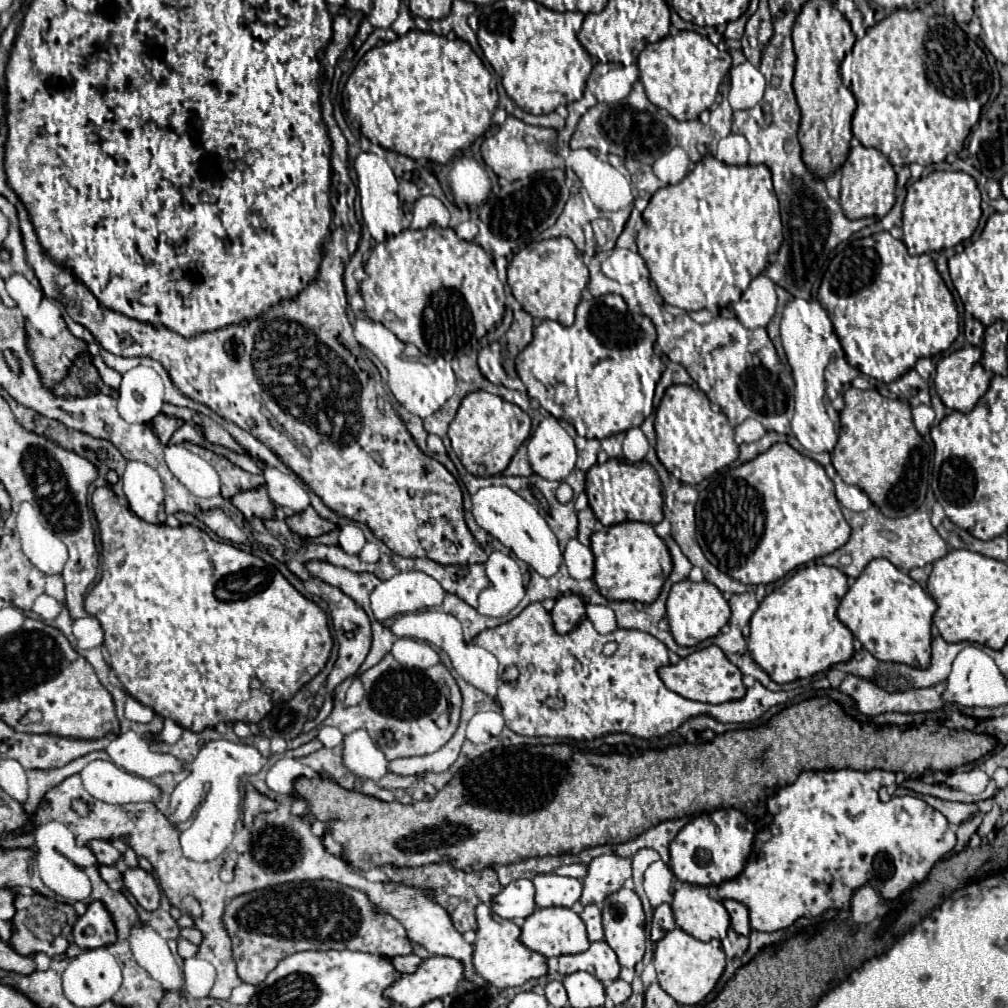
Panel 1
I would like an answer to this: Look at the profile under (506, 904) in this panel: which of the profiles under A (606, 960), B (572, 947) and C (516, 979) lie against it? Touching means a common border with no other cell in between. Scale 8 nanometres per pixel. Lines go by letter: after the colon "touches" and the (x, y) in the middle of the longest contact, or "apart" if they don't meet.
A: apart
B: touches (530, 913)
C: touches (497, 914)

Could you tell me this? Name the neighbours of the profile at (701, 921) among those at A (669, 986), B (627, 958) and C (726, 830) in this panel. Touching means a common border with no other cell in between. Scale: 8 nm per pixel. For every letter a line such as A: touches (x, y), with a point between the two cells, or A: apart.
A: touches (696, 937)
B: apart
C: touches (696, 884)

